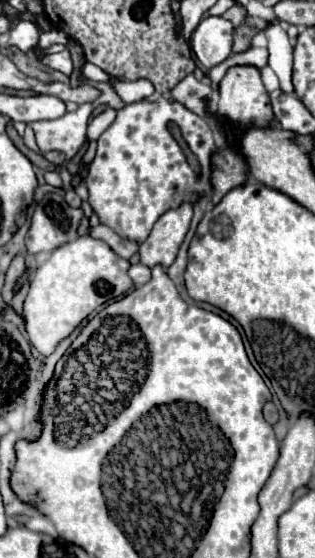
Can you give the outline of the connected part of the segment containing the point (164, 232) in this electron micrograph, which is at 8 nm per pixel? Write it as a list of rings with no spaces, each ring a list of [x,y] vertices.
[[[181,204],[177,210],[167,210],[153,226],[149,238],[139,246],[141,264],[153,268],[163,266],[165,270],[173,264],[177,250],[189,230],[193,216],[191,204]]]

